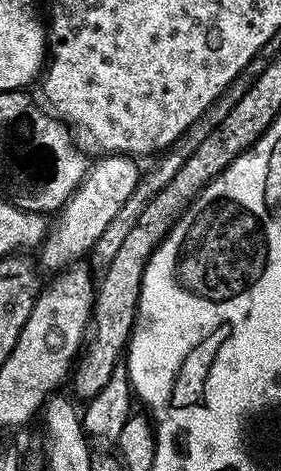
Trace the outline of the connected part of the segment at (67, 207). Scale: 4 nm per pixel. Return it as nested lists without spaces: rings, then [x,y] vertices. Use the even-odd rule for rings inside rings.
[[[108,153],[100,157],[97,163],[95,160],[89,166],[87,175],[80,182],[80,188],[60,208],[55,216],[56,223],[54,219],[48,234],[44,237],[44,242],[38,248],[40,254],[38,263],[43,270],[45,267],[48,271],[54,271],[53,273],[63,272],[69,265],[83,260],[91,252],[95,242],[105,232],[106,225],[109,225],[138,185],[142,167],[136,163],[139,162],[131,155]]]

